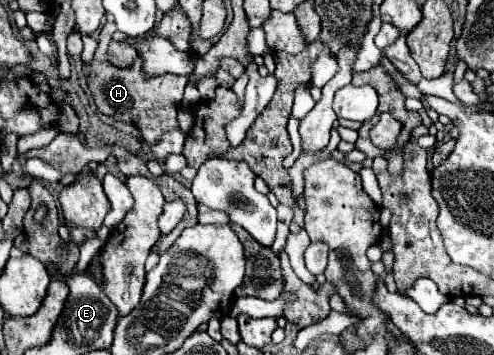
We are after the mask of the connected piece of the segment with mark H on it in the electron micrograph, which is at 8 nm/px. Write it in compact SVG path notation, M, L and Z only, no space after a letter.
M114 22L104 23L104 27L100 29L100 43L98 43L94 61L90 65L84 65L88 85L94 93L96 107L114 119L136 123L144 141L148 145L156 145L156 141L160 141L162 133L182 131L176 123L176 111L180 107L188 77L180 77L180 75L172 75L172 73L166 73L164 77L144 77L140 57L132 63L130 69L118 69L118 67L110 65L106 59L106 49L108 49L108 43L110 43L113 33Z

